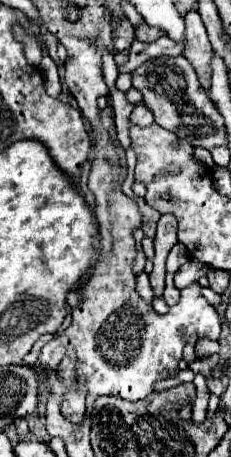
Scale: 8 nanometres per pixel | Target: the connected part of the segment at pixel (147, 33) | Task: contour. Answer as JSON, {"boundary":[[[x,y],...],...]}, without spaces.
{"boundary":[[[145,23],[139,25],[139,27],[135,27],[135,39],[137,39],[137,41],[143,41],[143,43],[151,43],[151,41],[163,37],[163,35],[165,35],[165,31],[155,29],[155,27],[149,27],[149,25],[145,25]]]}

